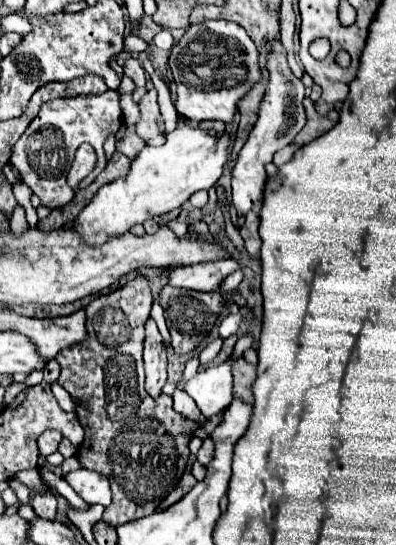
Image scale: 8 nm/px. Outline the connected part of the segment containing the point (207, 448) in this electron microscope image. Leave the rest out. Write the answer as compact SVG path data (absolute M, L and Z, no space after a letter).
M205 438L203 444L201 444L201 448L199 448L199 452L197 452L197 460L203 466L207 466L211 462L211 458L213 458L213 442L211 442L211 438Z

